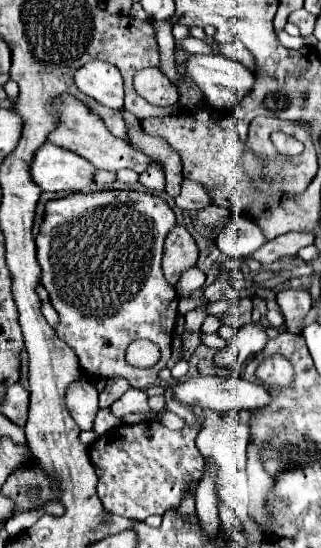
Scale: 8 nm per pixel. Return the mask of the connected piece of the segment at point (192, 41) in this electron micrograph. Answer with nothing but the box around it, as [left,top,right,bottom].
[176,36,212,54]

